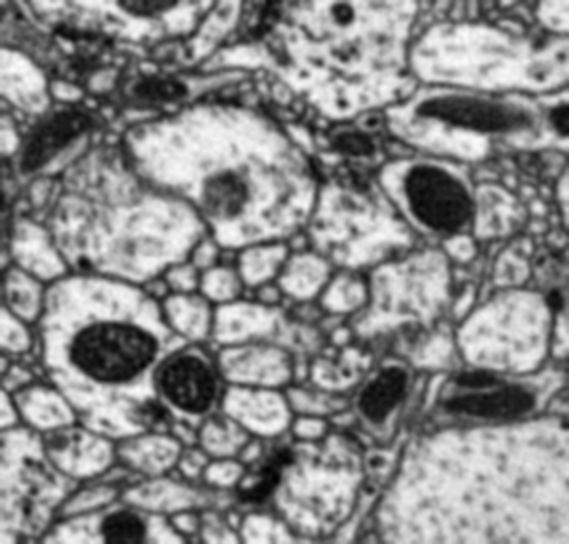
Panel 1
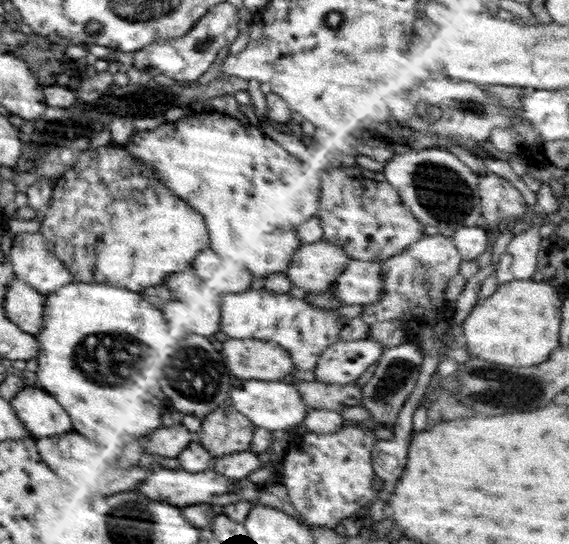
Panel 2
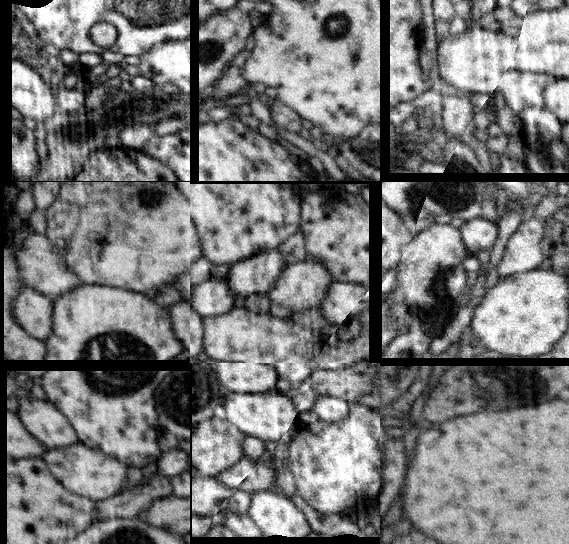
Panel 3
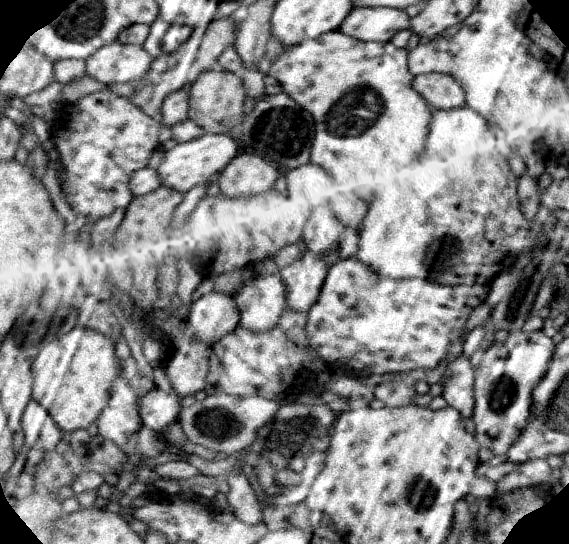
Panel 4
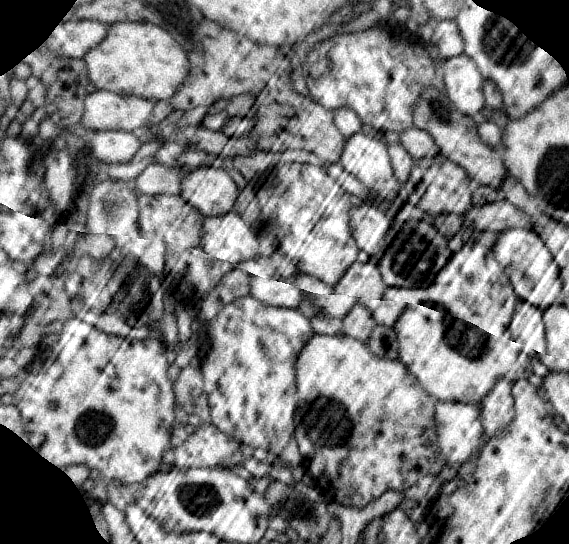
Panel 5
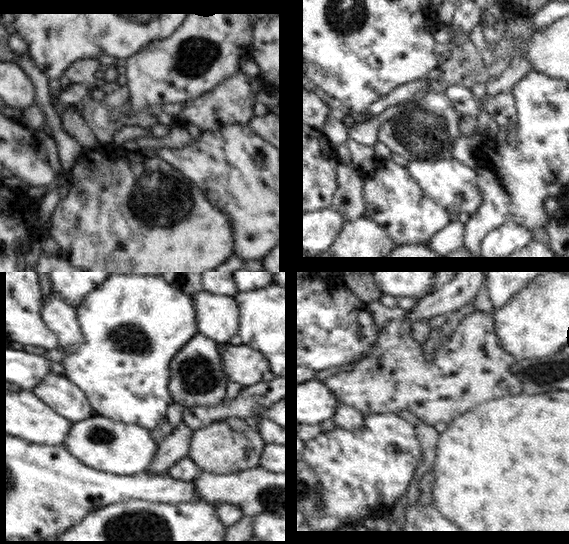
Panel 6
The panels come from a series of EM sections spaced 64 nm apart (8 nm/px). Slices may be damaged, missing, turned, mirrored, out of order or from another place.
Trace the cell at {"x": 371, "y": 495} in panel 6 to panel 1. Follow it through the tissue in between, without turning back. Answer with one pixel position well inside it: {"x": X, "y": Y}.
{"x": 319, "y": 483}

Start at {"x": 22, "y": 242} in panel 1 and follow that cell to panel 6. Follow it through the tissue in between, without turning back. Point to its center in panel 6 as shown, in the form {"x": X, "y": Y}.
{"x": 75, "y": 274}

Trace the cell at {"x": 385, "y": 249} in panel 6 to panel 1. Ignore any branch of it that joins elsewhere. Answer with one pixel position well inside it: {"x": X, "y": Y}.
{"x": 304, "y": 275}

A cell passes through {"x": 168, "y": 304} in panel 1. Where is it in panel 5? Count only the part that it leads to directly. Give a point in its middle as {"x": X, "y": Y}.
{"x": 359, "y": 289}

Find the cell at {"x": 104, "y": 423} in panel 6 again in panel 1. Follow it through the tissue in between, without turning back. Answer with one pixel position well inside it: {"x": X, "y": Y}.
{"x": 73, "y": 450}

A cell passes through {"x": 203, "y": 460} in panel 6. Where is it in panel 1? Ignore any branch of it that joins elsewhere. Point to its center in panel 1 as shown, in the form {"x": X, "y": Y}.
{"x": 222, "y": 438}

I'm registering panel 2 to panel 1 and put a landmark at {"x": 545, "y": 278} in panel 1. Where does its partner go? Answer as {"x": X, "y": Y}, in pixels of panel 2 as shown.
{"x": 550, "y": 271}

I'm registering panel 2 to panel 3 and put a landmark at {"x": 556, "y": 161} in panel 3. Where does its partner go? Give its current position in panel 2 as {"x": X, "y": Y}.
{"x": 544, "y": 175}

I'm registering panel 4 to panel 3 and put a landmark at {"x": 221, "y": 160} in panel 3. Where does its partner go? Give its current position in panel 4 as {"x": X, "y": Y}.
{"x": 421, "y": 322}

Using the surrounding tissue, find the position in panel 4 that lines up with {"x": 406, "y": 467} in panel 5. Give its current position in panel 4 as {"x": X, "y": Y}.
{"x": 493, "y": 182}

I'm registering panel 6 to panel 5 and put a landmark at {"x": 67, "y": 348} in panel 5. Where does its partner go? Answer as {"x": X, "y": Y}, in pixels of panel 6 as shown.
{"x": 420, "y": 46}

